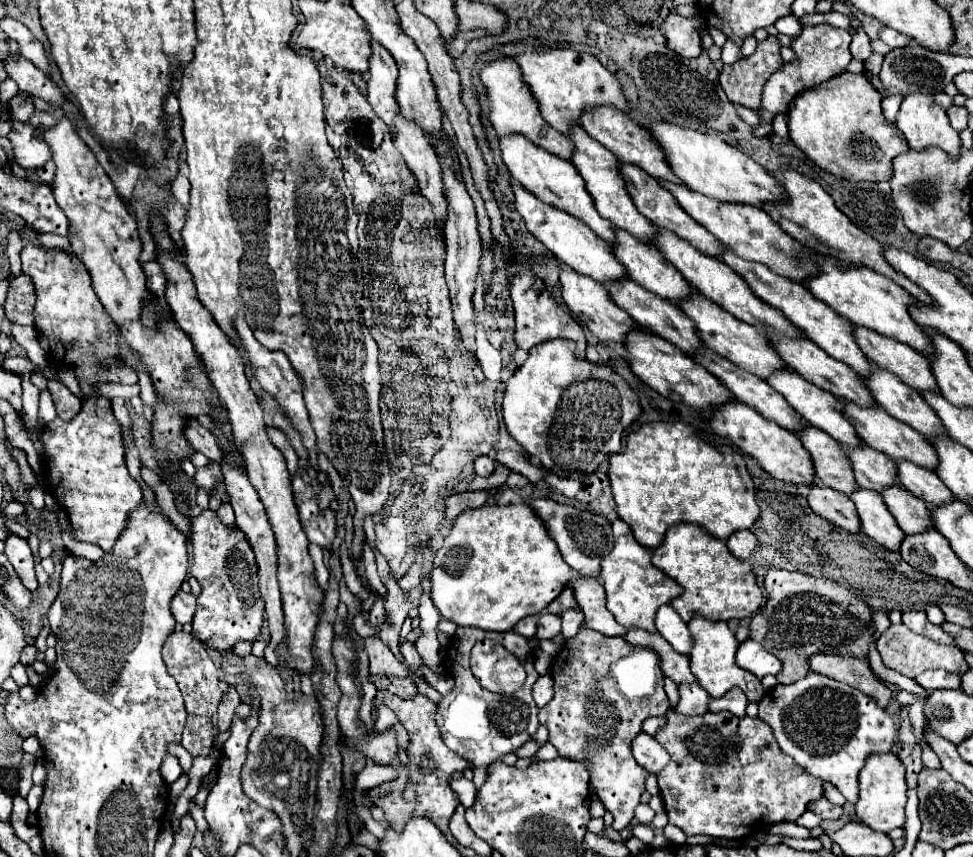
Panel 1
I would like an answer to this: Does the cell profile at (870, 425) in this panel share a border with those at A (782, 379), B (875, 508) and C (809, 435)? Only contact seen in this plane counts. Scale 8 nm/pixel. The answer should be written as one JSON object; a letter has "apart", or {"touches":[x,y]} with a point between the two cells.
{"A":{"touches":[850,422]},"B":"apart","C":"apart"}

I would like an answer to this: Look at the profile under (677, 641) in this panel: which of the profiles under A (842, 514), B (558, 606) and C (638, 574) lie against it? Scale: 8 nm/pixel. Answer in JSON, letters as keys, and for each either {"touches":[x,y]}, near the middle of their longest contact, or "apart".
{"A":"apart","B":"apart","C":{"touches":[655,616]}}

